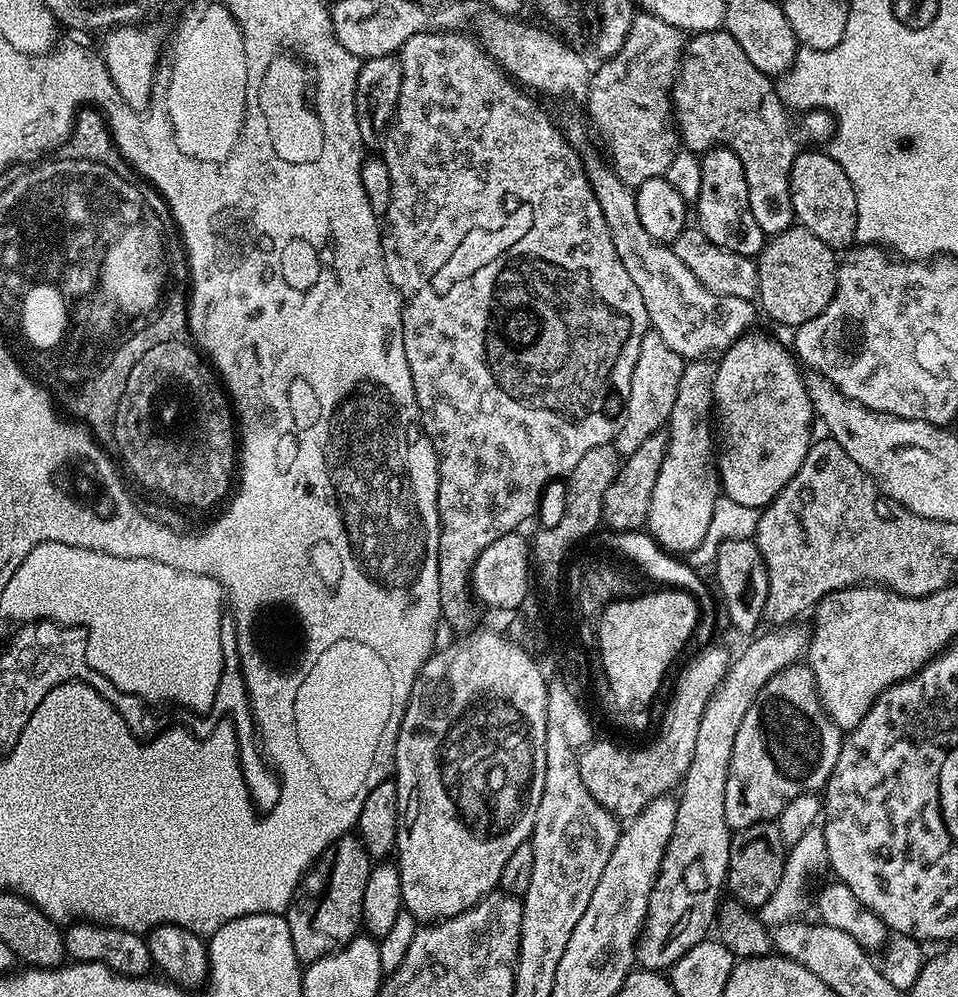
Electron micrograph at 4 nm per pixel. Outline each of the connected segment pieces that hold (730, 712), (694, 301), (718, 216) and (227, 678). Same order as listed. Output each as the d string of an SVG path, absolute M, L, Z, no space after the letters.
M780 626L768 630L765 636L757 635L752 645L733 659L728 672L720 684L712 701L702 714L702 722L698 726L698 743L694 745L694 758L690 762L690 770L685 774L680 796L676 800L676 821L674 834L666 846L666 854L662 858L660 873L656 875L656 885L648 899L648 912L644 915L644 924L636 937L634 960L644 970L668 970L686 954L686 950L695 944L701 944L709 935L708 927L713 927L718 916L718 899L728 879L728 859L730 858L730 842L732 832L726 822L726 778L730 768L730 758L734 748L734 734L738 734L738 726L742 726L742 718L746 718L746 710L750 710L752 701L766 686L766 682L783 668L803 661L808 651L810 639L809 629L797 626Z
M588 160L588 181L592 183L594 194L598 198L598 206L602 206L602 218L606 218L606 226L610 230L610 238L614 238L614 250L618 250L618 258L622 258L622 266L626 266L630 278L634 278L634 286L642 293L642 302L646 302L646 314L651 331L662 334L662 338L679 356L689 361L707 357L707 352L723 353L734 341L740 339L749 331L748 319L752 316L751 303L748 300L739 300L738 297L729 295L726 303L721 302L715 292L711 292L687 266L672 253L671 247L658 244L646 234L642 222L638 222L636 209L636 193L616 176L611 167L600 160Z
M717 146L708 149L699 157L702 170L702 188L698 190L698 198L694 202L694 216L698 219L698 227L706 234L714 246L727 252L742 254L749 258L759 257L766 243L764 232L754 222L754 214L750 214L750 198L746 186L746 170L742 170L742 162L734 150Z
M222 648L222 652L223 670L219 679L218 690L215 692L212 712L214 716L218 715L216 716L218 718L230 718L240 714L237 744L239 746L239 764L243 781L246 782L247 792L251 794L251 800L257 811L267 814L272 811L281 798L282 782L279 775L267 764L261 749L260 752L256 749L258 742L255 736L255 721L252 718L251 705L248 702L248 681L244 677L243 668L240 664L240 648Z

